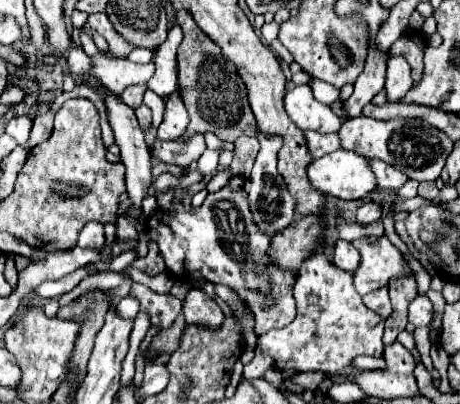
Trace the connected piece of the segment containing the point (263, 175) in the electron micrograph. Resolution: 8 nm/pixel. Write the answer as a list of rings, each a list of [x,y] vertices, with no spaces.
[[[257,133],[257,139],[261,143],[261,151],[257,155],[257,161],[253,165],[253,171],[249,175],[251,181],[251,193],[249,193],[249,207],[255,225],[265,233],[279,233],[283,231],[293,219],[295,219],[295,197],[289,193],[287,183],[277,171],[277,151],[281,149],[281,137],[279,135],[267,135]]]

